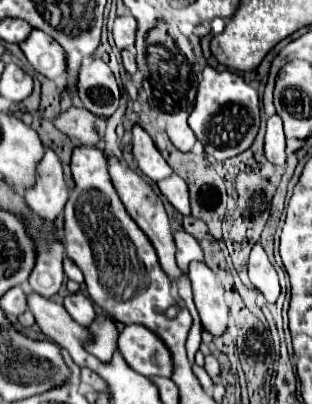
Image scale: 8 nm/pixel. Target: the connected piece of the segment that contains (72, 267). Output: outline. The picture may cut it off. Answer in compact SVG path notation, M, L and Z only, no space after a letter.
M64 259L64 273L68 279L76 281L76 283L82 283L84 277L82 277L82 271L78 269L78 265L72 261L72 259Z

